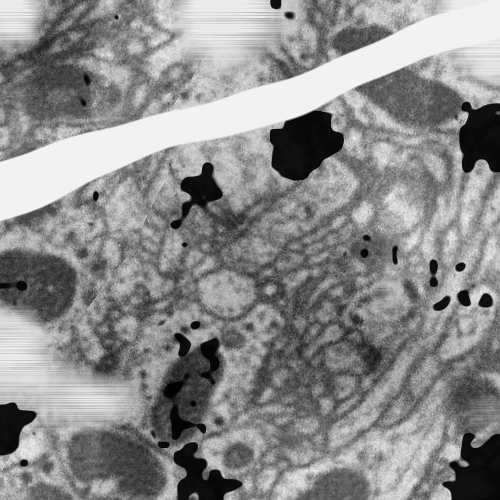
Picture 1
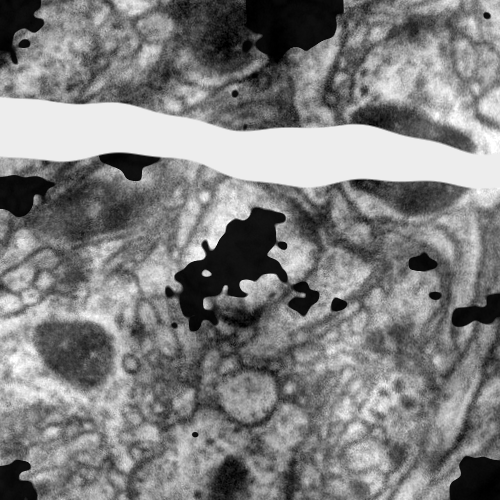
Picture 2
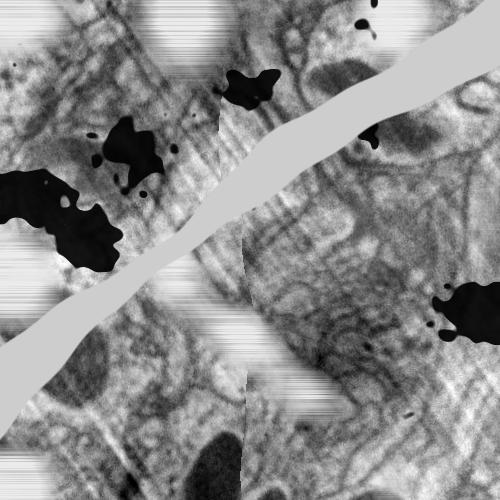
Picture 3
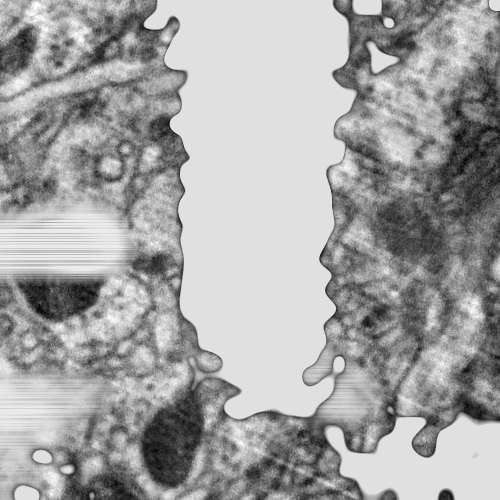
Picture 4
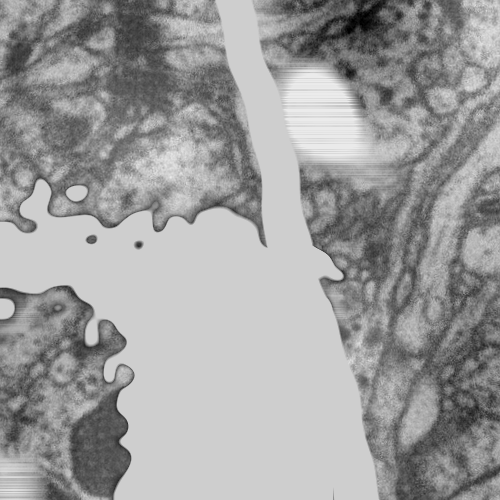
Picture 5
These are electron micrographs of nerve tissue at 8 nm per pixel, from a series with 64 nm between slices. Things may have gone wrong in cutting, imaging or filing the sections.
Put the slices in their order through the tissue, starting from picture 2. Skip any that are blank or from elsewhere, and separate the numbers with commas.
2, 1, 3, 5, 4

